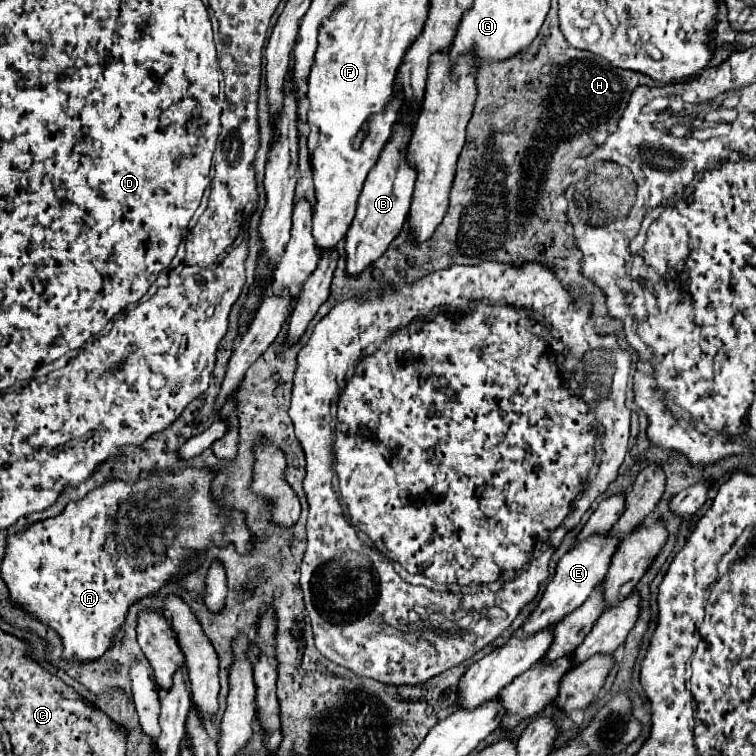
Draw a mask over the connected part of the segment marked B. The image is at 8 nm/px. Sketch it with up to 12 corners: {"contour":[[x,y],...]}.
{"contour":[[401,121],[365,181],[345,237],[359,275],[399,235],[415,171]]}

